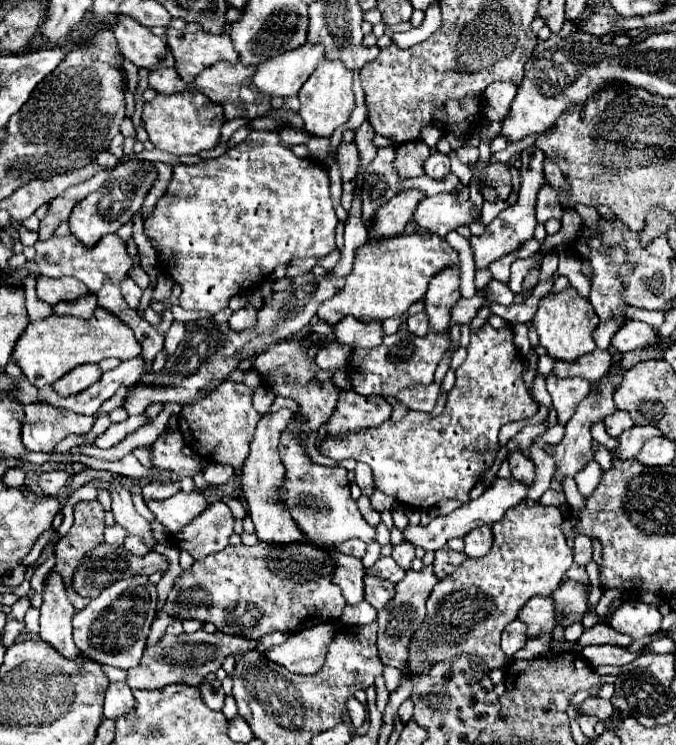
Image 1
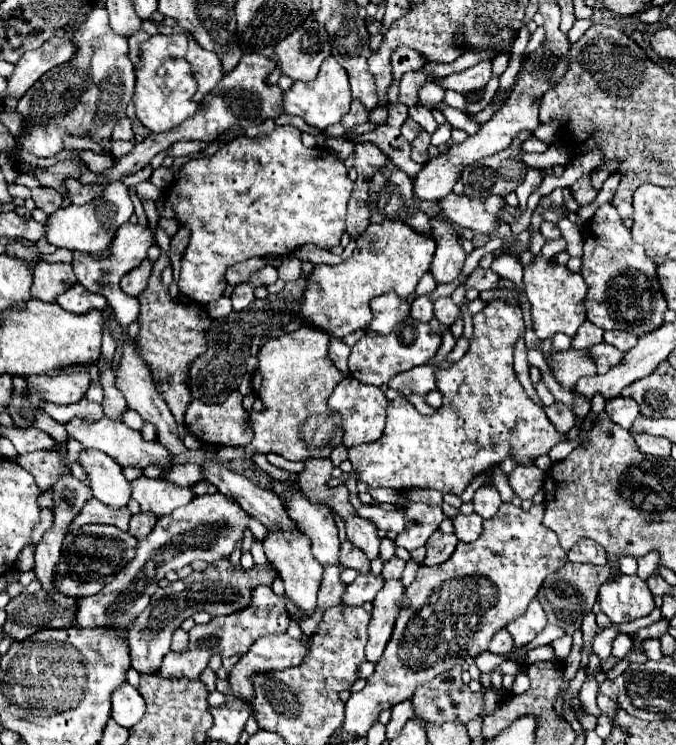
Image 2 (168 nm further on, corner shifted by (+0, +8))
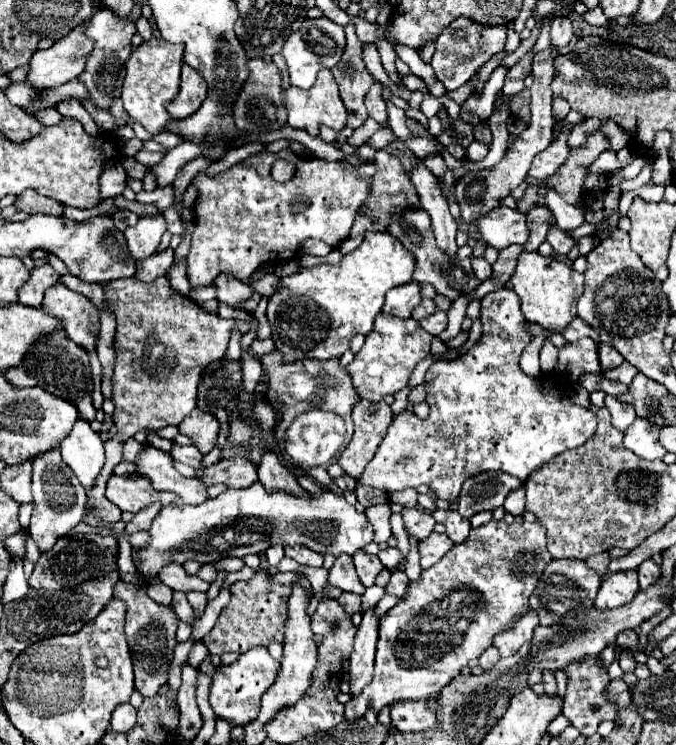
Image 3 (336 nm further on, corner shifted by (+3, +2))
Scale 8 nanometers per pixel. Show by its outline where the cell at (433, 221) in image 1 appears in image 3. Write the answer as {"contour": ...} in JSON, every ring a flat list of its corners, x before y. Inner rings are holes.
{"contour":[[503,205,493,209,485,217,477,219,475,225,479,227,485,243,495,249,505,249,509,245,523,245,529,239,527,217]]}

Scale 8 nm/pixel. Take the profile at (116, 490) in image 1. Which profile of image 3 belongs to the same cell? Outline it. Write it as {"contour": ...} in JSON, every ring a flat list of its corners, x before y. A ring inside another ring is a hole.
{"contour":[[77,419,67,439,61,443,63,461,75,471,79,481,85,489,91,489,95,483,103,463,105,463,105,449,101,437,89,427,87,421]]}

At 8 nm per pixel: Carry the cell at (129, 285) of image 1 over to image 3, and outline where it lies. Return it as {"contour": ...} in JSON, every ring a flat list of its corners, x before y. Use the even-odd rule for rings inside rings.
{"contour":[[167,247,165,251,159,251,159,253,151,255,149,259,141,259,137,263,139,263,139,271,135,277,143,279,143,281,153,281,169,271,169,267,173,263,173,249]]}

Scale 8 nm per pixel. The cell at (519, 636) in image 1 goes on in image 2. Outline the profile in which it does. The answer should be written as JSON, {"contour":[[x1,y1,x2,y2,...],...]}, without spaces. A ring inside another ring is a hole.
{"contour":[[502,629,502,631,498,631,494,635,494,641,490,643,490,649,488,651,498,653,498,655,506,655,506,653,510,653,512,647,514,647,514,639,510,637,508,629]]}

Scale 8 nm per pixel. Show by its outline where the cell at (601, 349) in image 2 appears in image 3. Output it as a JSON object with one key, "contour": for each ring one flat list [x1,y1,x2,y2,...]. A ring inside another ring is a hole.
{"contour":[[623,363,623,365,619,365,615,371,607,371,607,373,603,373,603,375,607,375,607,379,615,379,615,381,621,381,621,383,625,383,625,385,629,385,631,381,633,381,633,377,637,375,637,371,635,371,635,367,631,367,631,363]]}

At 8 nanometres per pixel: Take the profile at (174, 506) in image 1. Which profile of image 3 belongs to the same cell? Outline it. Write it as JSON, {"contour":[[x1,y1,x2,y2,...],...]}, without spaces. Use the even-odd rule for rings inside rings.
{"contour":[[111,475,111,479,107,481,105,497,121,511,131,513,137,513,141,507,153,501,159,501,163,505,171,505,175,501,175,495,167,491,155,491,151,487,151,481,143,475]]}

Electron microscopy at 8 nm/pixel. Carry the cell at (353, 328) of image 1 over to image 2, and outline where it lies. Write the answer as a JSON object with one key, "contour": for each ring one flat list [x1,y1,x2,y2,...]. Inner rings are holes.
{"contour":[[386,293,380,297,374,297,370,301,372,307,372,323,366,327,366,333,390,333,392,327,408,317,410,305,402,301,400,297,394,297,394,293]]}

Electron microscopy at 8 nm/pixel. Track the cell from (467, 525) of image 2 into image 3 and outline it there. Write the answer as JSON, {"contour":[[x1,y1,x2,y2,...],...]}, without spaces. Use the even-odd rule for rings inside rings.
{"contour":[[435,509,435,511,431,511,431,515,435,517,437,523,445,525,447,535,449,535,449,539,453,543,463,543,467,539,469,529,471,529,469,519,463,519,457,511,451,511,451,509,445,509,445,511,443,509]]}

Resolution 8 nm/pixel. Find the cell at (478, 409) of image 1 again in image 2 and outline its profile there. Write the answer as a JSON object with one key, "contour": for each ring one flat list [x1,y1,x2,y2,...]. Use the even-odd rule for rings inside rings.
{"contour":[[496,299,488,303,484,311,476,313,474,335,470,339,468,353,448,371,436,371,436,387,444,395,442,407,432,417,426,417,418,413,406,397,398,395,388,403,386,429,382,437,374,443,348,447,348,459,358,471,360,481,368,483,370,487,390,487,394,491,436,489,440,493,450,491,462,495,478,473,490,469,492,465,502,463,506,457,516,455,522,465,528,465,528,459,536,459,538,455,548,453,550,447,556,445,558,441,564,441,564,435,558,433,548,421,546,413,536,403,532,403,532,399,526,395,514,373,512,351,514,343,522,333,524,333,524,321,520,307]]}

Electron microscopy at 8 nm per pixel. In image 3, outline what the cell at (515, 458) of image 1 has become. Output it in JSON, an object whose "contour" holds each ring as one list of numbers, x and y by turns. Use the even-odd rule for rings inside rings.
{"contour":[[519,487,517,491,513,491,511,495,507,495,507,499,505,499,505,503,503,503,503,509,507,511,507,513,511,513,511,515,523,515,523,511,525,511,525,491,523,491,523,487]]}

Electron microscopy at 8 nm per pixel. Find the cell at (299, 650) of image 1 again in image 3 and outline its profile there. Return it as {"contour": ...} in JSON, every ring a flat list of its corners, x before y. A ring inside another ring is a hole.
{"contour":[[253,647,247,653,241,653,239,659,231,665,219,665,213,681,211,681,211,695,209,703,215,711,215,715,223,721,227,721,231,727,247,725,259,715,259,701,261,695,271,687,275,681,275,671,279,671,279,661,275,661,267,647]]}

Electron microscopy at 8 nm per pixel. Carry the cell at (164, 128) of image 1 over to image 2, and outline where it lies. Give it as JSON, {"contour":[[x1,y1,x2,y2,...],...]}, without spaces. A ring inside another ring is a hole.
{"contour":[[174,33,170,37,156,35,140,45,140,65,136,69,134,103,136,117,150,133,166,133,178,127,182,121,194,117,194,113,200,109,200,103,192,99,196,81,185,59,187,48,188,37,184,33],[162,72,164,75,160,74]]}

